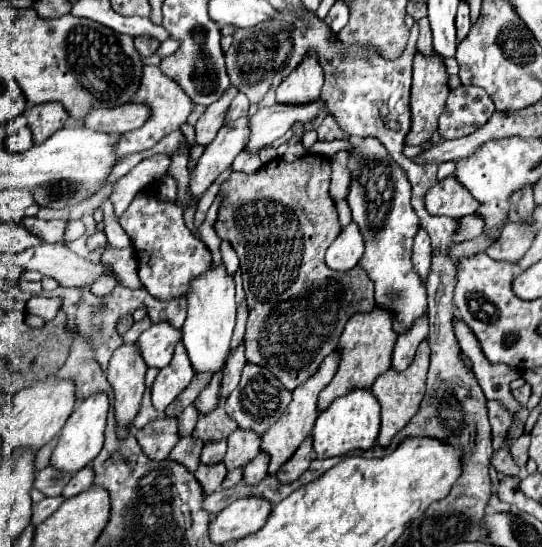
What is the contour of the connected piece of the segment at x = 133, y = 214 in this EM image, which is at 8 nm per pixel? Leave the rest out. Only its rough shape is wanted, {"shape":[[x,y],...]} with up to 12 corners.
{"shape":[[154,185],[120,217],[140,281],[186,295],[212,261],[182,207]]}

